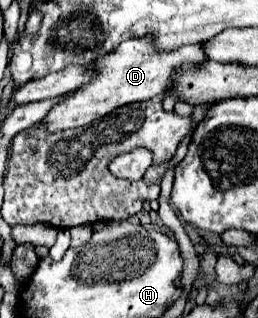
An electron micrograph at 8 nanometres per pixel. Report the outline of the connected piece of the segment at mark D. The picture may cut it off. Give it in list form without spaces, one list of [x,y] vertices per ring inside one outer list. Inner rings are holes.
[[[141,37],[141,39],[129,39],[123,41],[117,49],[107,53],[105,57],[95,61],[95,77],[75,91],[71,91],[65,101],[57,103],[43,119],[41,127],[47,133],[55,131],[65,131],[65,129],[75,129],[83,127],[103,115],[109,115],[113,109],[135,103],[135,101],[147,101],[153,97],[163,97],[165,91],[169,89],[169,79],[175,67],[181,67],[183,63],[203,63],[207,57],[203,55],[201,45],[187,45],[179,47],[177,51],[171,53],[161,53],[155,51],[151,37]]]

